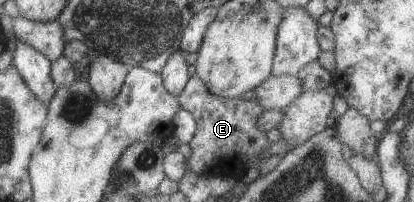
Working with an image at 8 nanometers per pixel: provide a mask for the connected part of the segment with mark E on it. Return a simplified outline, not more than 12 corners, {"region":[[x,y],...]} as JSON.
{"region":[[194,71],[188,168],[235,179],[271,144],[257,99],[214,95]]}

